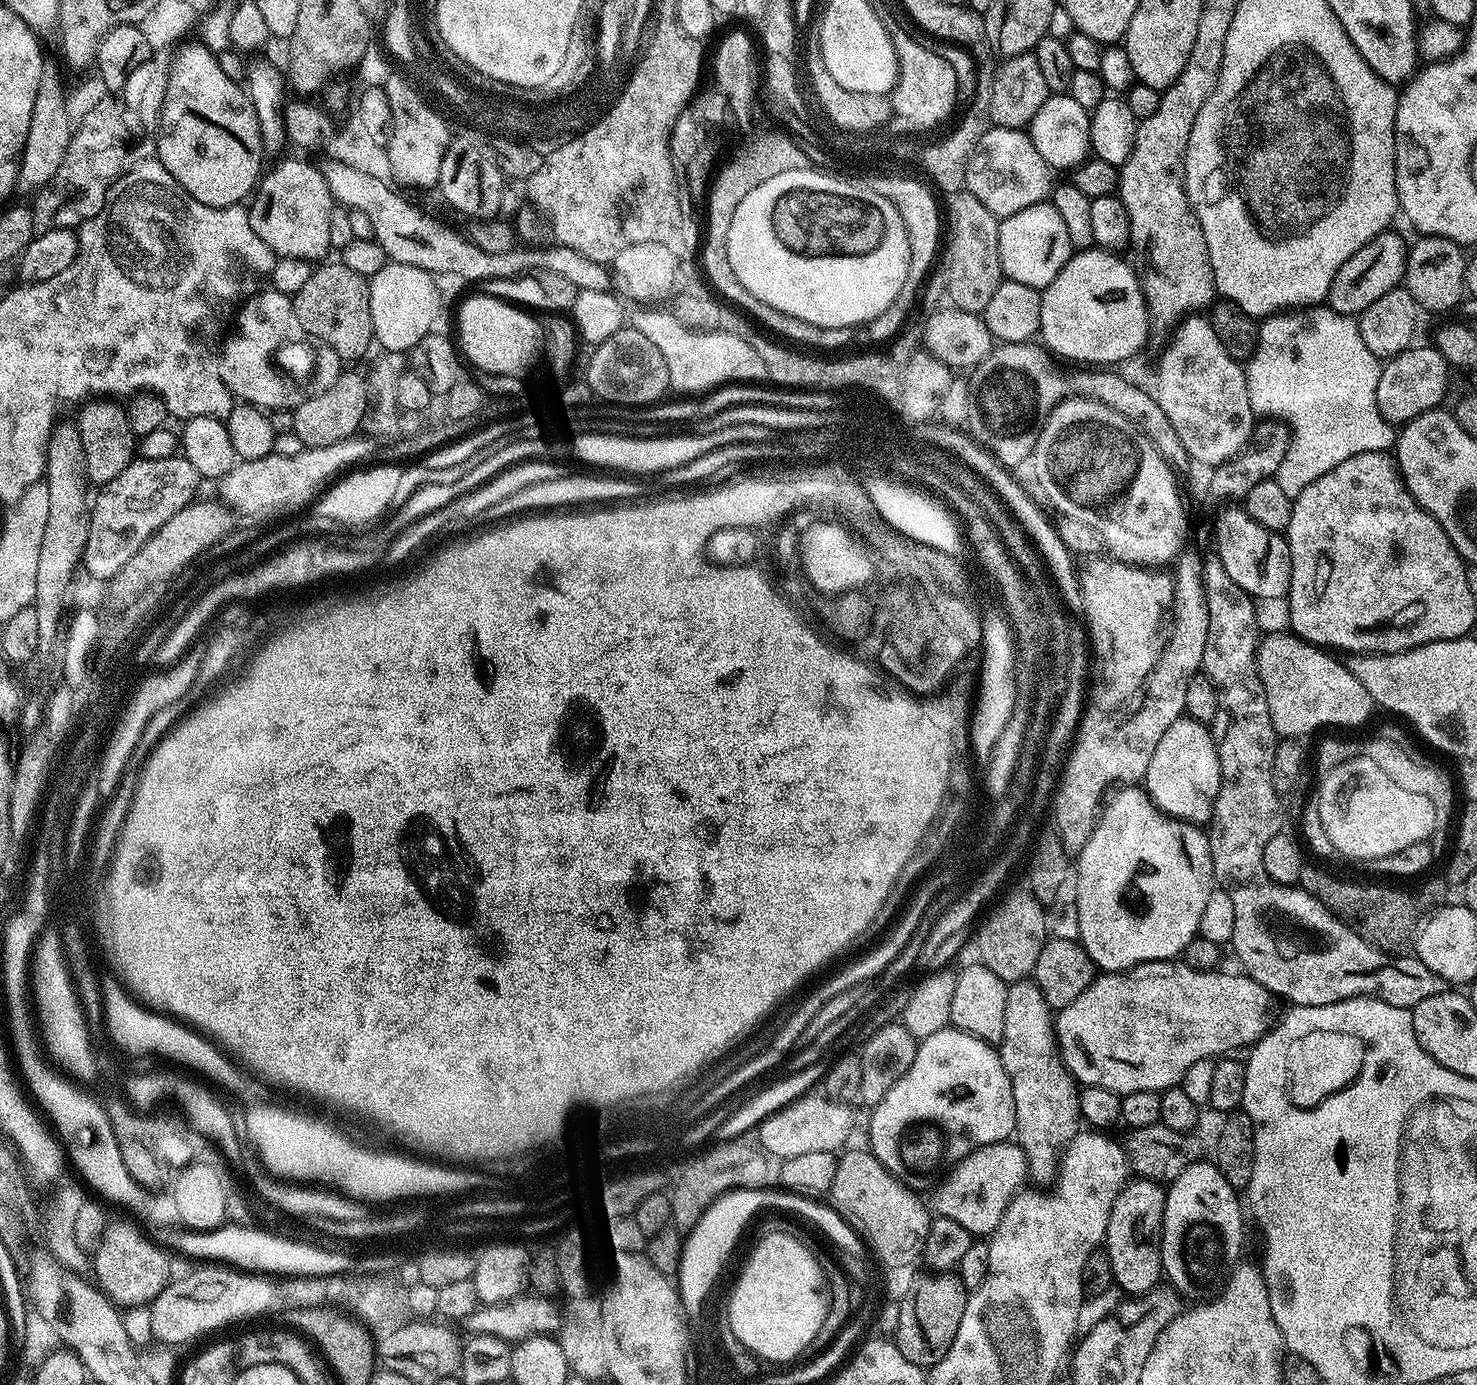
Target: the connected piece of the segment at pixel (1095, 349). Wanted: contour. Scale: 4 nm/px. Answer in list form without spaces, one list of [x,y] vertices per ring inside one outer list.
[[[1093,246],[1077,251],[1072,259],[1068,261],[1065,268],[1060,271],[1054,278],[1054,282],[1050,282],[1048,287],[1043,289],[1040,301],[1042,302],[1042,318],[1040,319],[1039,339],[1042,341],[1043,347],[1049,353],[1055,354],[1057,357],[1063,358],[1065,361],[1085,360],[1088,366],[1116,366],[1119,360],[1128,360],[1148,338],[1148,326],[1150,327],[1150,319],[1148,315],[1147,302],[1144,299],[1144,291],[1141,288],[1141,277],[1138,275],[1137,269],[1131,263],[1127,264],[1120,256],[1115,256],[1115,251],[1105,250],[1100,246]]]

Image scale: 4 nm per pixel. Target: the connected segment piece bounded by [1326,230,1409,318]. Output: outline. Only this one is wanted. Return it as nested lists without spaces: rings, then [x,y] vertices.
[[[1393,230],[1379,232],[1366,246],[1359,248],[1357,252],[1338,269],[1332,279],[1332,285],[1326,297],[1327,307],[1336,313],[1337,317],[1359,317],[1382,294],[1386,294],[1391,288],[1401,283],[1406,267],[1406,257],[1409,245]]]

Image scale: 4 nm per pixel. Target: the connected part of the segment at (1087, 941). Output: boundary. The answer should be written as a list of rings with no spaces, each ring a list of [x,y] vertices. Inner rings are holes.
[[[1124,786],[1115,795],[1107,801],[1106,807],[1108,806],[1108,809],[1106,807],[1103,809],[1100,819],[1096,821],[1094,834],[1090,834],[1086,846],[1078,854],[1077,860],[1080,861],[1077,864],[1075,861],[1074,864],[1074,884],[1076,880],[1074,891],[1077,894],[1074,909],[1076,909],[1076,924],[1080,927],[1078,939],[1088,952],[1092,963],[1096,965],[1097,969],[1103,970],[1104,972],[1122,972],[1134,968],[1138,964],[1150,962],[1151,960],[1172,960],[1173,958],[1179,957],[1183,953],[1184,947],[1198,935],[1202,910],[1206,906],[1206,901],[1210,899],[1210,894],[1214,887],[1208,838],[1197,825],[1190,824],[1186,820],[1173,820],[1171,816],[1165,816],[1148,799],[1147,791],[1141,790],[1139,787]]]

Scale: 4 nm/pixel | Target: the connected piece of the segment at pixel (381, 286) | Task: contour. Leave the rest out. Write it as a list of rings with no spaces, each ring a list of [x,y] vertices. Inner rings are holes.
[[[386,263],[378,274],[370,277],[370,318],[374,322],[374,340],[385,352],[407,353],[415,344],[422,342],[429,332],[437,327],[436,319],[440,316],[440,292],[436,289],[437,277],[418,266]]]

